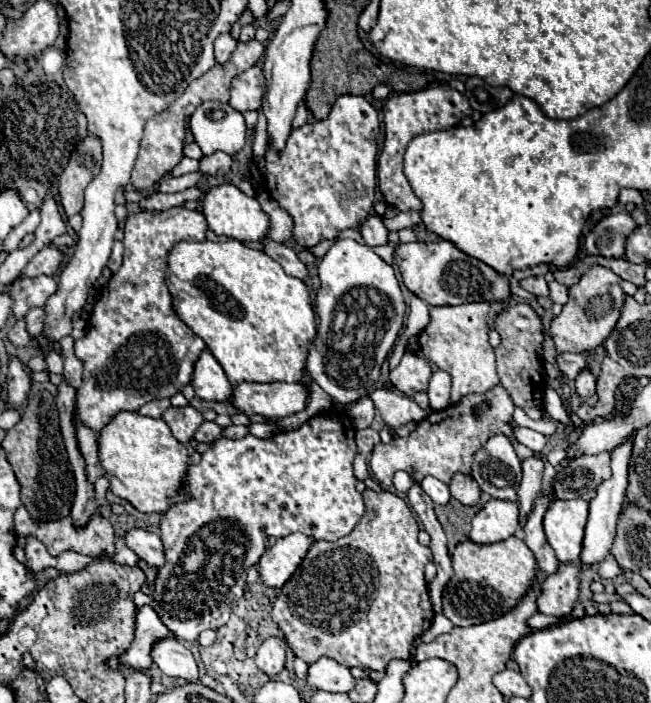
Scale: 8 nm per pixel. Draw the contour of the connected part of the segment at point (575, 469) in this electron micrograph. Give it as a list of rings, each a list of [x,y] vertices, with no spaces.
[[[610,454],[578,456],[556,478],[554,492],[560,500],[580,498],[586,490],[596,490],[610,478]]]

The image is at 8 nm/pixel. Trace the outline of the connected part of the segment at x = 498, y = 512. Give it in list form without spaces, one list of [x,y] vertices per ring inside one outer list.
[[[490,500],[472,518],[468,538],[474,544],[494,544],[512,536],[518,528],[518,504],[506,500]]]

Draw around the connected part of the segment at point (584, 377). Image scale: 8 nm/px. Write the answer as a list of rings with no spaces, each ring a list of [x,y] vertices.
[[[588,368],[582,370],[582,374],[578,374],[578,378],[576,378],[576,392],[584,400],[596,392],[596,376]]]

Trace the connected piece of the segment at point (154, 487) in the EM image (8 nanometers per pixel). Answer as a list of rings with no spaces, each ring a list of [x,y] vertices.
[[[120,412],[120,414],[116,414],[106,424],[106,428],[100,432],[98,452],[100,452],[100,462],[104,466],[104,474],[110,480],[110,490],[116,496],[128,500],[140,512],[146,512],[146,514],[166,512],[170,506],[190,498],[188,494],[180,494],[180,490],[184,488],[186,470],[188,470],[188,448],[172,436],[168,424],[162,418],[154,420],[154,418],[142,416],[138,412]]]

